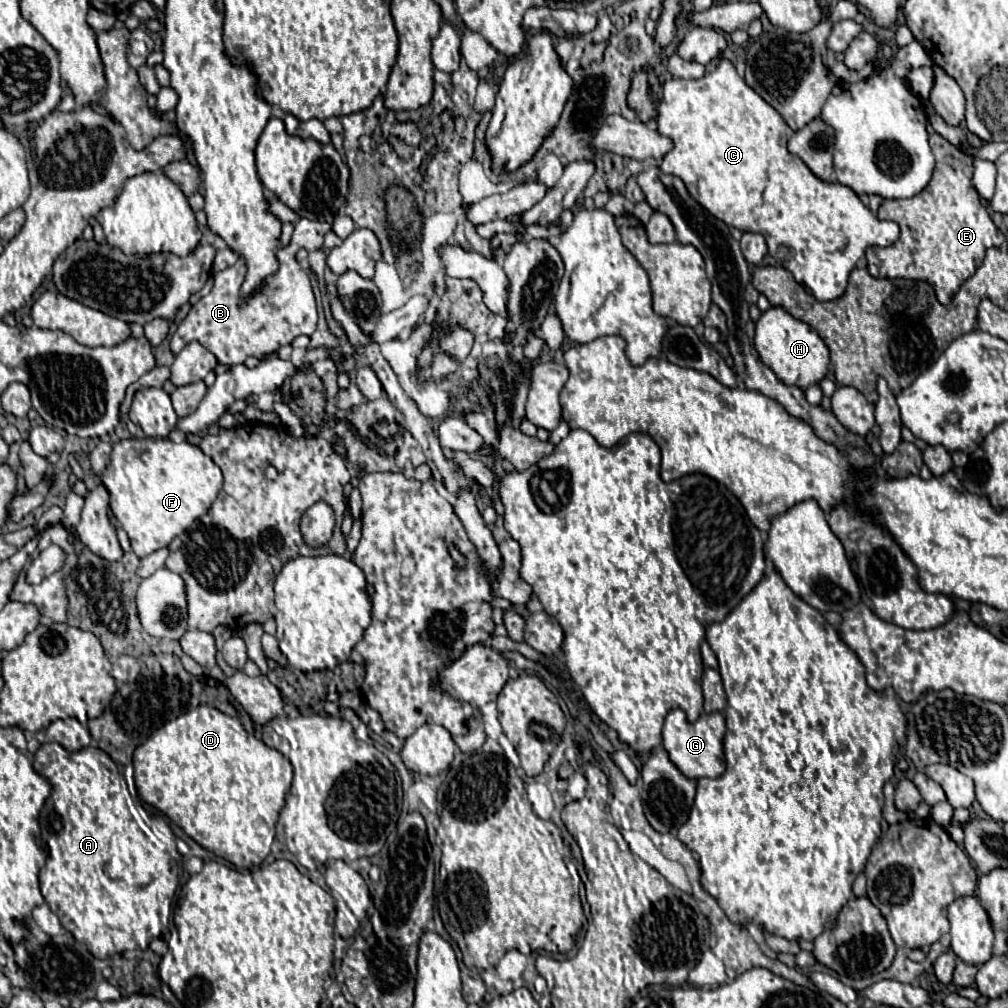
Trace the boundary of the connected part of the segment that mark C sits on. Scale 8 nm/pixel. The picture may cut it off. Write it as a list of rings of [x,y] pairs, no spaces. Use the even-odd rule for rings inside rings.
[[[727,58],[699,80],[671,78],[663,84],[663,96],[657,108],[657,132],[673,142],[673,148],[659,164],[661,172],[681,178],[693,200],[705,206],[717,220],[741,232],[763,234],[769,254],[777,264],[789,270],[821,302],[835,300],[845,292],[849,272],[865,254],[867,246],[891,246],[899,238],[897,222],[879,220],[851,188],[819,180],[801,158],[787,150],[789,126],[775,108],[745,84]]]

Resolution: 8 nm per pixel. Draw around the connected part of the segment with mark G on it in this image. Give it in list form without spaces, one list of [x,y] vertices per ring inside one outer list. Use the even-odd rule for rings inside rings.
[[[671,710],[663,724],[663,746],[671,762],[685,774],[689,780],[699,778],[719,778],[725,772],[723,760],[723,734],[725,734],[725,716],[723,712],[701,714],[695,722],[687,722],[683,710]]]

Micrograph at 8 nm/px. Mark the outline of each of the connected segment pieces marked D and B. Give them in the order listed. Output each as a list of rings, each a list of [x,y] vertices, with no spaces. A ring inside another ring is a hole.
[[[197,706],[155,730],[149,740],[135,750],[133,766],[139,798],[169,816],[197,844],[215,856],[229,860],[237,870],[247,870],[267,858],[275,838],[279,812],[283,810],[291,788],[293,768],[283,754],[245,732],[237,718],[231,718],[213,706]]]
[[[301,218],[295,224],[295,232],[291,244],[287,248],[279,248],[279,270],[271,278],[263,290],[255,292],[249,300],[239,300],[239,288],[245,278],[245,262],[239,258],[237,264],[229,266],[223,272],[215,274],[213,288],[207,296],[203,296],[185,316],[185,320],[177,326],[171,336],[171,352],[179,354],[189,342],[201,342],[209,352],[215,354],[217,362],[223,366],[243,364],[245,358],[255,356],[257,360],[265,360],[275,354],[283,344],[291,344],[297,336],[311,336],[317,330],[317,308],[315,296],[309,284],[305,270],[297,264],[295,252],[299,248],[317,250],[323,244],[323,236],[331,230],[327,222]]]

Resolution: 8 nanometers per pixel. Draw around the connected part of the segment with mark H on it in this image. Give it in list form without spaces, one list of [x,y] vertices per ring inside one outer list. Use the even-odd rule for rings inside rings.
[[[769,308],[761,314],[755,324],[755,348],[763,364],[767,364],[787,386],[807,390],[809,386],[819,384],[829,372],[829,348],[825,342],[813,328],[787,314],[783,308]]]

